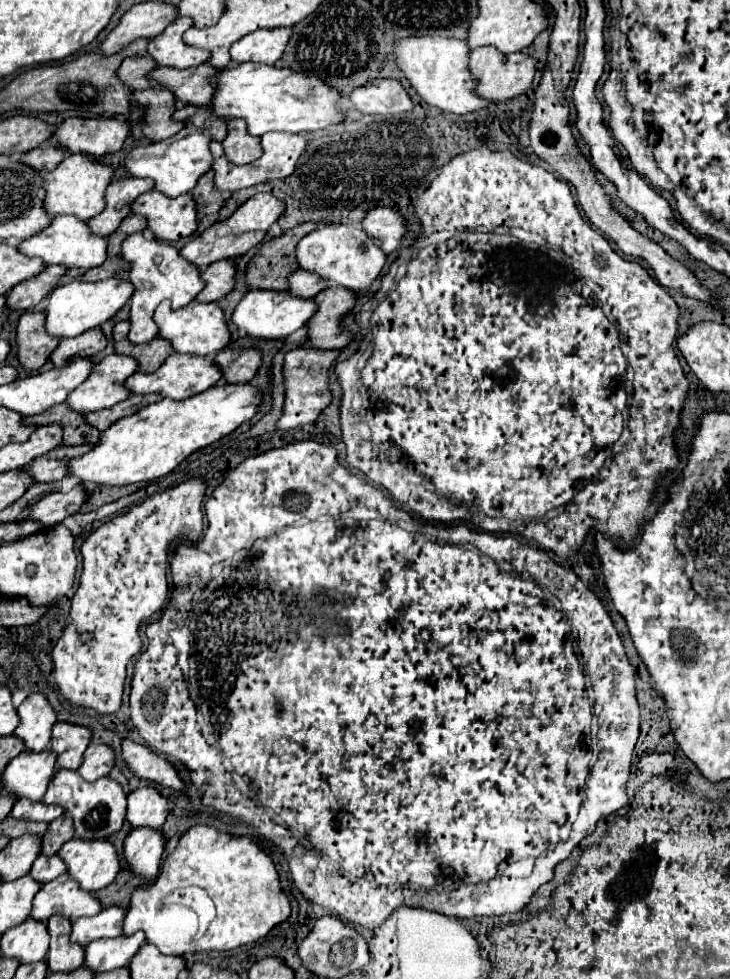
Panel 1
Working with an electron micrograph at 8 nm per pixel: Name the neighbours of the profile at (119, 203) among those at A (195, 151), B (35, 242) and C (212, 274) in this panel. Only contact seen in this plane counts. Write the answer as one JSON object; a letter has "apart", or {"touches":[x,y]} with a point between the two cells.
{"A":{"touches":[144,177]},"B":{"touches":[92,233]},"C":"apart"}

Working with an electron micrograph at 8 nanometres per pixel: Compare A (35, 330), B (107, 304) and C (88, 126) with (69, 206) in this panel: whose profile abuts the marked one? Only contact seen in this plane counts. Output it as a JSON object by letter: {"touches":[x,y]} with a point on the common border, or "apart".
{"A":"apart","B":"apart","C":{"touches":[83,155]}}

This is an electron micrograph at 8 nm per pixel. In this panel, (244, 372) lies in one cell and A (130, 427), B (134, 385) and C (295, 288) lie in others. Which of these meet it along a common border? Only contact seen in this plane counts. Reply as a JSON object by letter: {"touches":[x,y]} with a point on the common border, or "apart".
{"A":{"touches":[234,383]},"B":{"touches":[219,370]},"C":"apart"}

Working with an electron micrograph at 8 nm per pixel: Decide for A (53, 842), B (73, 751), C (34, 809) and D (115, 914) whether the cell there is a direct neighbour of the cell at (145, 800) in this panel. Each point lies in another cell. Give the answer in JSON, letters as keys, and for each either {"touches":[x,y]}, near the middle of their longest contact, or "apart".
{"A":"apart","B":"apart","C":"apart","D":"apart"}

